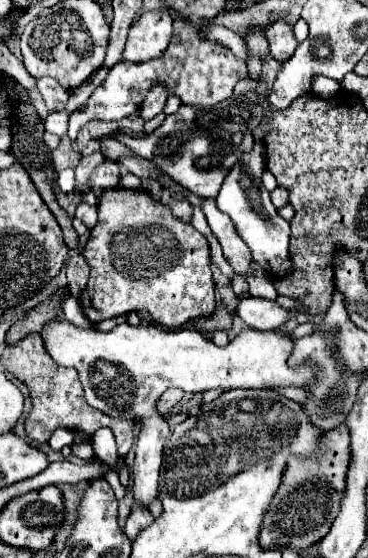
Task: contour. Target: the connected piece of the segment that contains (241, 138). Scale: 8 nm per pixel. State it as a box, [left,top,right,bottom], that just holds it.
[110,77,266,199]

